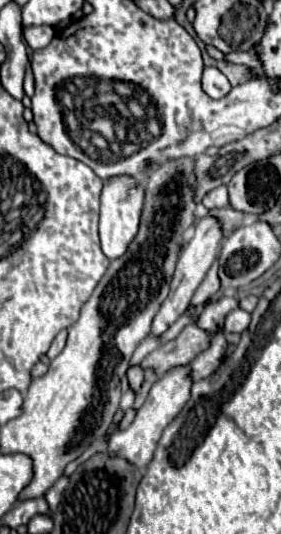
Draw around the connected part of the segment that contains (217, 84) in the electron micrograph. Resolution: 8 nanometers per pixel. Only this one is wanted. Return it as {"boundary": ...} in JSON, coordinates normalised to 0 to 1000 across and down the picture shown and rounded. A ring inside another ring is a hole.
{"boundary":[[[730,124],[722,127],[722,146],[715,146],[715,161],[730,169],[730,176],[744,176],[751,184],[794,184],[815,169],[822,157],[801,146],[801,139],[786,139],[772,127],[758,124]]]}

